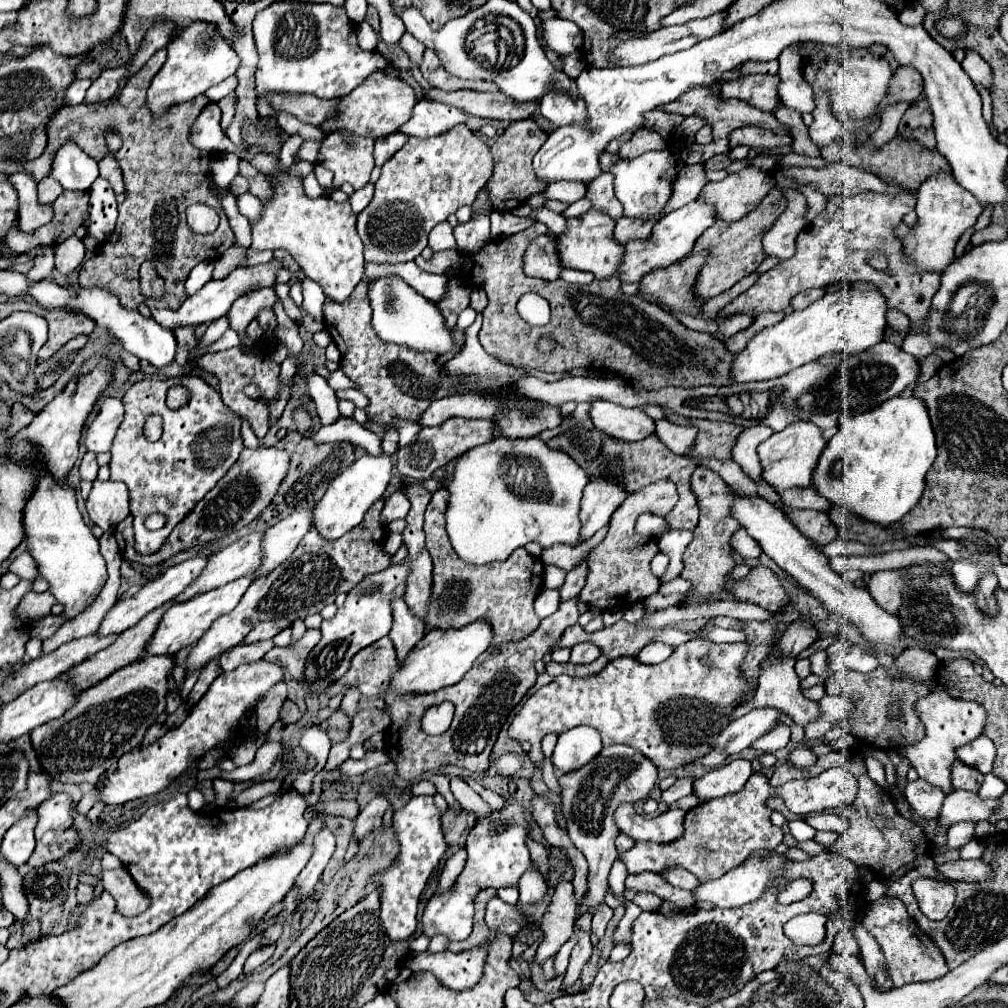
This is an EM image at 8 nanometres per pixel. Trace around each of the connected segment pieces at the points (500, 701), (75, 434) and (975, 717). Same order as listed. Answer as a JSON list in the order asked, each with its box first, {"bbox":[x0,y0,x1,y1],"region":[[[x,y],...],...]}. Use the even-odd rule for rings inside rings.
[{"bbox":[383,598,579,780],"region":[[[577,598],[569,602],[561,602],[559,612],[541,620],[535,634],[523,640],[515,640],[511,644],[491,646],[487,650],[487,658],[475,664],[467,672],[467,676],[459,680],[459,684],[447,686],[439,692],[429,692],[419,696],[393,694],[393,692],[385,694],[383,700],[387,704],[387,712],[391,714],[391,726],[385,732],[385,750],[389,752],[391,760],[397,764],[399,778],[413,780],[419,774],[439,768],[443,764],[457,764],[457,766],[469,768],[471,772],[485,772],[489,766],[487,756],[493,748],[493,742],[497,740],[501,726],[507,722],[507,716],[513,710],[513,706],[535,684],[535,678],[537,678],[535,662],[549,652],[549,648],[559,640],[563,630],[567,626],[573,626],[577,618],[579,618]],[[443,700],[449,700],[455,704],[455,718],[447,732],[439,736],[429,736],[419,726],[421,712],[431,704],[439,704]]]},{"bbox":[15,354,115,480],"region":[[[93,354],[89,360],[83,362],[79,372],[67,382],[63,392],[57,398],[53,398],[35,416],[35,420],[27,428],[23,428],[15,434],[15,440],[29,440],[29,442],[33,442],[41,448],[43,460],[47,462],[47,468],[51,468],[51,472],[57,480],[63,480],[69,474],[69,470],[73,468],[73,464],[77,460],[79,440],[81,440],[85,420],[89,418],[89,414],[91,414],[95,402],[99,400],[99,396],[113,382],[113,372],[115,372],[115,362],[111,358]]]},{"bbox":[901,686,987,794],"region":[[[935,686],[927,696],[919,698],[915,704],[915,712],[925,724],[925,738],[913,746],[907,746],[901,750],[903,756],[909,760],[917,760],[917,774],[919,778],[927,780],[929,784],[939,786],[945,794],[951,792],[951,764],[955,762],[955,748],[969,744],[977,736],[983,734],[987,712],[983,706],[967,700],[955,700],[945,688]]]}]

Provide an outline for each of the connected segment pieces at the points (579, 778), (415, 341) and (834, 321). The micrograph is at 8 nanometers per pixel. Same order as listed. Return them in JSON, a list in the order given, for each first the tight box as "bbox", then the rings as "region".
[{"bbox":[559,746,657,916],"region":[[[609,746],[603,748],[601,754],[595,756],[595,760],[591,760],[581,770],[559,776],[559,784],[563,788],[561,798],[567,818],[567,834],[575,848],[583,852],[589,862],[587,892],[579,904],[579,910],[581,916],[585,916],[587,912],[595,914],[599,906],[605,904],[605,896],[609,890],[607,876],[613,860],[619,856],[613,844],[619,832],[619,828],[613,826],[613,812],[621,802],[633,804],[637,800],[645,800],[657,784],[657,768],[641,752],[629,746]]]},{"bbox":[369,276,463,356],"region":[[[381,276],[369,280],[369,300],[373,308],[373,330],[383,342],[407,346],[415,352],[431,352],[437,356],[455,352],[459,354],[463,346],[455,346],[455,328],[445,324],[443,314],[439,312],[433,300],[421,296],[413,286],[409,286],[399,276]]]},{"bbox":[731,290,887,382],"region":[[[879,290],[827,292],[805,310],[793,312],[779,324],[755,334],[745,350],[735,354],[731,376],[735,378],[735,382],[773,380],[831,352],[863,352],[883,340],[885,328],[887,298]]]}]

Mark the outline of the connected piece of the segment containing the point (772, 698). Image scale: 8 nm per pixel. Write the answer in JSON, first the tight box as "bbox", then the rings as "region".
{"bbox":[731,644,821,726],"region":[[[775,644],[769,648],[769,656],[765,658],[765,662],[761,664],[761,676],[759,676],[759,686],[755,690],[755,696],[753,700],[745,702],[743,706],[735,708],[735,712],[731,714],[731,718],[739,718],[739,716],[745,716],[749,710],[753,708],[777,708],[785,714],[791,716],[791,720],[797,724],[797,726],[807,726],[809,722],[813,722],[815,718],[819,718],[821,710],[819,710],[819,704],[815,700],[809,700],[803,696],[803,692],[799,690],[799,676],[795,674],[793,670],[793,664],[795,664],[795,658],[787,658],[787,660],[773,660],[771,654],[775,650]]]}

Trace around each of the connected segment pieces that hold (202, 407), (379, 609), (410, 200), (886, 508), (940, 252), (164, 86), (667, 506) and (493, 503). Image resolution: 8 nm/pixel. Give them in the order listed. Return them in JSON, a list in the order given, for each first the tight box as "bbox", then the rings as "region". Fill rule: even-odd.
[{"bbox":[111,374,243,554],"region":[[[187,374],[167,380],[145,378],[127,390],[123,404],[125,420],[121,422],[111,448],[111,480],[127,484],[129,508],[135,518],[135,548],[141,554],[149,554],[165,542],[171,530],[235,464],[243,450],[243,438],[239,434],[241,420],[223,404],[215,388],[211,388],[203,378]],[[175,384],[185,386],[191,398],[183,408],[169,410],[165,406],[165,394]],[[151,414],[163,418],[163,436],[157,442],[149,442],[143,434],[145,420]],[[151,514],[163,514],[167,524],[155,532],[147,530],[145,520]]]},{"bbox":[307,562,411,698],"region":[[[405,562],[391,564],[383,572],[375,572],[371,576],[365,576],[349,594],[345,600],[345,606],[337,610],[335,618],[323,620],[321,624],[321,642],[313,648],[313,652],[307,658],[307,682],[311,684],[313,692],[323,698],[323,686],[331,684],[333,680],[341,678],[349,670],[351,658],[365,646],[377,642],[379,638],[387,636],[393,624],[393,610],[391,602],[397,598],[403,598],[407,588],[407,576],[411,568]]]},{"bbox":[357,124,494,262],"region":[[[465,124],[451,128],[443,136],[435,138],[409,138],[407,144],[383,164],[381,178],[375,184],[375,196],[371,204],[357,216],[357,232],[365,246],[365,262],[407,262],[415,260],[421,250],[427,246],[425,236],[429,230],[447,220],[449,214],[459,208],[472,205],[477,193],[482,189],[492,175],[494,161],[491,158],[489,146],[473,134]]]},{"bbox":[813,398,937,526],"region":[[[891,398],[859,416],[841,416],[839,430],[823,450],[813,472],[813,484],[831,504],[843,506],[879,526],[901,520],[921,498],[925,474],[937,456],[925,400]]]},{"bbox":[903,176,983,272],"region":[[[931,176],[931,180],[925,180],[919,186],[915,212],[919,216],[913,228],[915,234],[905,236],[903,246],[919,264],[919,268],[943,272],[953,262],[953,250],[959,236],[977,222],[983,206],[979,200],[975,200],[975,196],[971,196],[971,192],[955,184],[955,176]]]},{"bbox":[147,24,239,116],"region":[[[191,24],[189,28],[183,28],[183,32],[167,44],[167,62],[163,68],[153,76],[151,86],[147,90],[147,108],[155,116],[163,116],[167,108],[187,102],[199,94],[203,94],[207,88],[219,84],[227,76],[235,74],[239,66],[239,58],[231,48],[231,42],[221,38],[221,34],[211,24]]]},{"bbox":[579,480,679,610],"region":[[[659,480],[641,488],[635,494],[629,494],[629,498],[613,512],[605,540],[597,548],[593,548],[587,558],[587,570],[589,570],[587,582],[585,582],[585,590],[579,596],[585,604],[589,604],[593,610],[627,606],[659,590],[659,580],[651,574],[649,568],[649,562],[659,552],[659,546],[657,542],[651,542],[651,538],[637,534],[635,522],[637,516],[645,512],[655,516],[667,516],[677,504],[677,498],[679,496],[675,484],[671,480]]]},{"bbox":[445,438,587,564],"region":[[[497,438],[483,446],[471,448],[455,466],[455,476],[445,484],[451,492],[447,508],[447,534],[453,550],[467,564],[489,564],[505,560],[515,548],[529,542],[551,548],[555,544],[581,544],[581,520],[579,502],[587,484],[587,474],[571,456],[559,450],[547,448],[537,438]],[[529,460],[543,472],[547,484],[539,484],[539,498],[527,498],[511,492],[503,480],[505,462]]]}]

